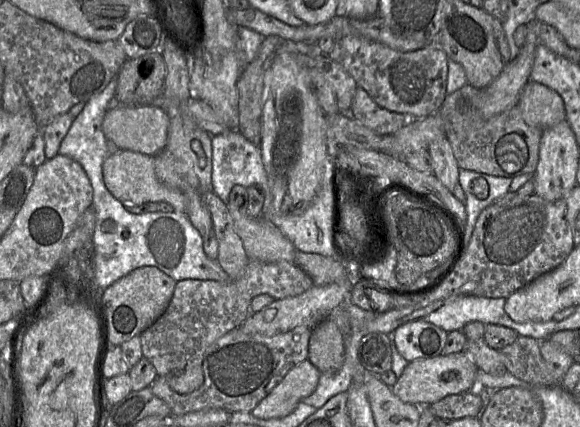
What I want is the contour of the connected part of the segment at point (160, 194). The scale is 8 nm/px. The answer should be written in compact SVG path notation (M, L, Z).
M120 150L113 155L108 155L103 163L103 179L109 192L124 205L140 205L147 202L167 202L174 208L174 212L185 213L187 199L178 188L170 187L159 181L154 171L153 156L145 155L130 150Z

